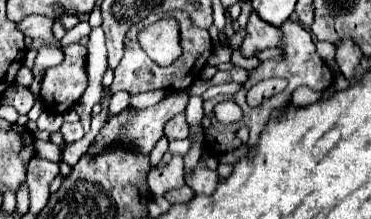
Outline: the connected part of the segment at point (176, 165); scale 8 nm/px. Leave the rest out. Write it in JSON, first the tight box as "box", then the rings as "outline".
{"box":[148,157,184,197],"outline":[[[172,157],[172,161],[166,167],[156,167],[148,173],[148,187],[150,191],[160,197],[168,189],[176,189],[184,185],[184,161],[182,157]]]}

